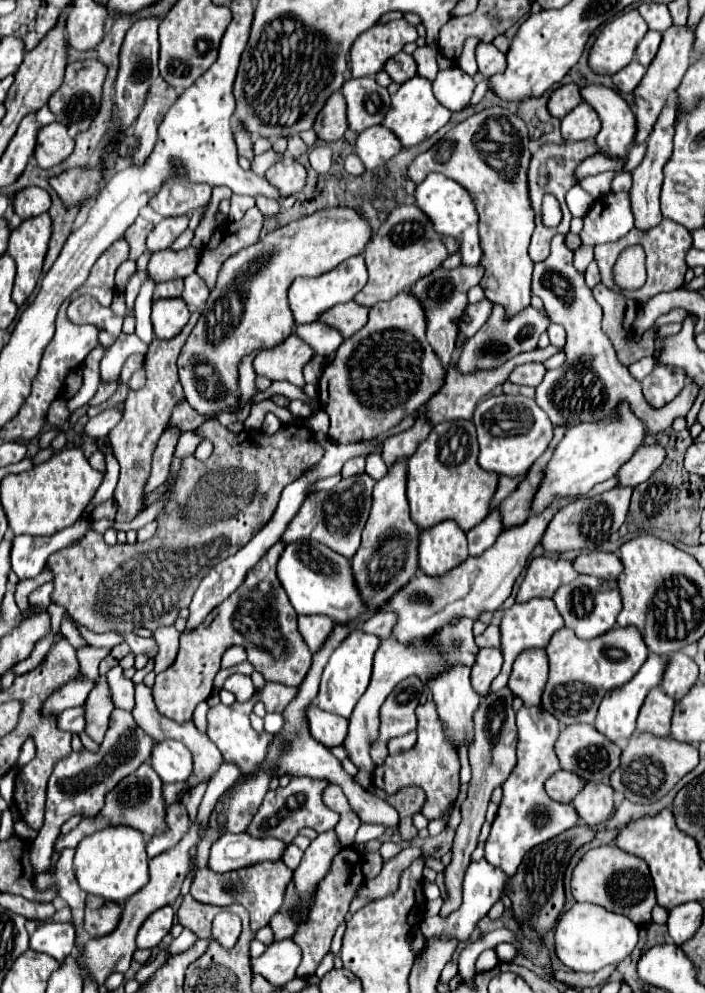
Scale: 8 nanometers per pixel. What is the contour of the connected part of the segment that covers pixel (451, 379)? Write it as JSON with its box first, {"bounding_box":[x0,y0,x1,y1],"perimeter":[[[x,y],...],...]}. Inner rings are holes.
{"bounding_box":[425,345,557,425],"perimeter":[[[549,345],[549,347],[545,347],[545,349],[525,351],[525,353],[517,355],[517,357],[513,357],[513,359],[509,359],[505,365],[501,365],[501,367],[497,367],[497,369],[489,369],[489,371],[485,371],[485,369],[475,369],[475,371],[471,371],[471,373],[461,373],[461,371],[457,369],[457,365],[455,365],[455,363],[457,363],[457,353],[455,353],[453,359],[451,359],[451,363],[449,363],[449,369],[447,369],[447,379],[445,379],[443,389],[441,389],[435,397],[431,397],[429,403],[425,405],[425,417],[427,417],[427,421],[429,421],[431,425],[437,425],[437,423],[453,421],[453,419],[459,419],[459,417],[471,419],[477,401],[483,399],[485,395],[489,395],[489,391],[491,391],[495,385],[503,383],[503,373],[507,375],[507,373],[511,373],[517,365],[523,365],[523,363],[527,363],[527,361],[539,361],[539,363],[543,363],[545,359],[549,359],[549,357],[555,355],[555,353],[557,353],[557,349],[555,349],[553,345]]]}

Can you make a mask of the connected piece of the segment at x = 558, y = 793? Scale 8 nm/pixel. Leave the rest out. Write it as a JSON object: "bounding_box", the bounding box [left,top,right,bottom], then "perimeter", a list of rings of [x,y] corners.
{"bounding_box":[545,771,583,803],"perimeter":[[[557,771],[545,781],[545,791],[553,801],[559,803],[571,803],[573,797],[581,791],[583,781],[577,779],[577,775],[567,771]]]}

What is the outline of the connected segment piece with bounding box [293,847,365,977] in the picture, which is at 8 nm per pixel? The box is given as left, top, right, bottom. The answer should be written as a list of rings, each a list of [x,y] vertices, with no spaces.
[[[351,847],[341,849],[334,857],[329,872],[319,884],[314,906],[308,913],[304,924],[298,926],[293,938],[302,951],[302,960],[299,969],[297,969],[297,977],[311,977],[315,973],[315,969],[319,967],[321,959],[329,953],[335,929],[345,919],[345,915],[349,911],[349,903],[353,901],[353,897],[357,895],[357,887],[365,879],[361,867],[363,867],[363,859]]]

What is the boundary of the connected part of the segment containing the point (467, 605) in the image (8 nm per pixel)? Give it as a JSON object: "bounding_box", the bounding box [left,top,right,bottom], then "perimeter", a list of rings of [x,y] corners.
{"bounding_box":[381,499,563,643],"perimeter":[[[559,499],[557,503],[553,503],[553,507],[549,507],[549,511],[545,511],[545,515],[531,515],[521,527],[513,527],[509,531],[503,531],[495,545],[489,547],[483,555],[479,555],[477,559],[467,559],[463,565],[455,567],[451,573],[443,575],[443,577],[429,577],[429,575],[421,575],[421,577],[413,577],[409,585],[405,585],[397,595],[393,595],[381,611],[397,611],[399,621],[393,629],[393,635],[401,641],[401,643],[409,643],[411,639],[417,637],[431,637],[437,629],[441,629],[445,623],[453,623],[457,617],[471,617],[471,619],[479,619],[481,611],[497,611],[501,607],[501,603],[511,595],[513,583],[517,579],[517,575],[521,573],[521,569],[527,563],[529,553],[533,551],[533,547],[541,541],[551,517],[555,515],[555,511],[559,509],[559,503],[563,499]]]}

